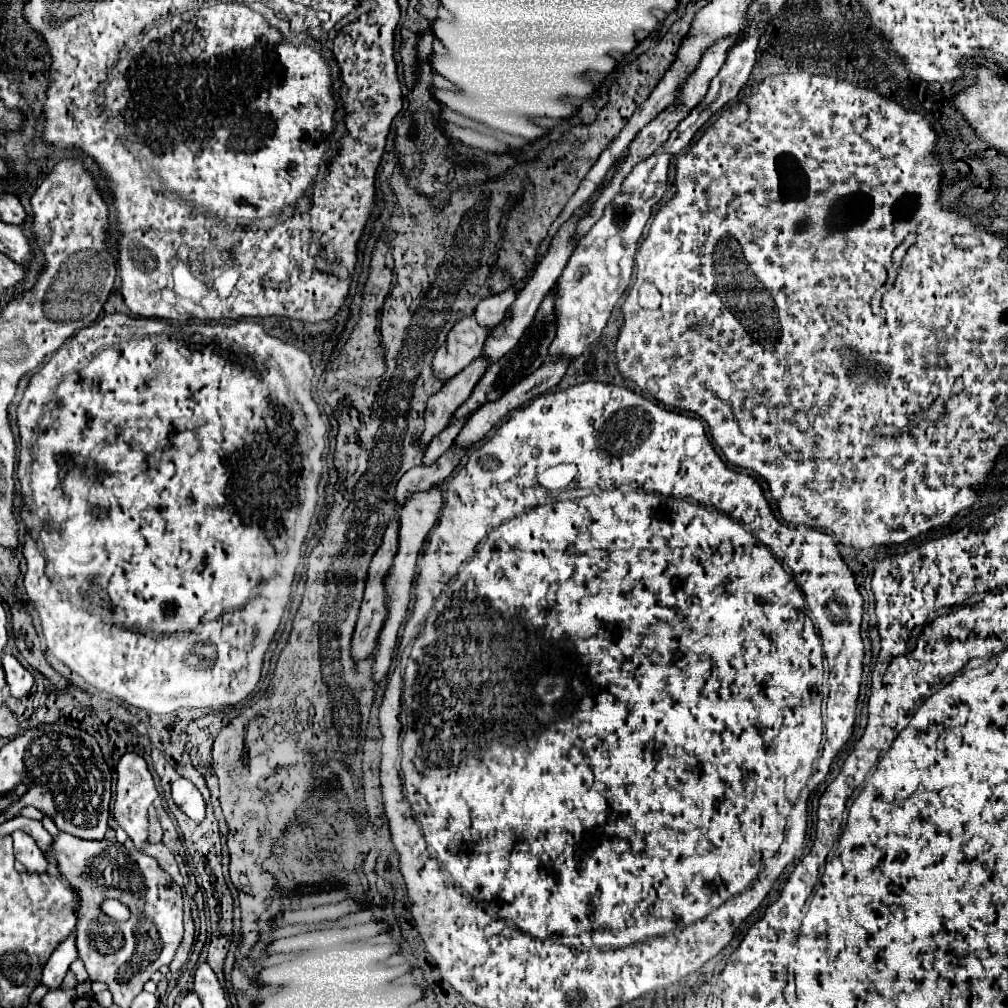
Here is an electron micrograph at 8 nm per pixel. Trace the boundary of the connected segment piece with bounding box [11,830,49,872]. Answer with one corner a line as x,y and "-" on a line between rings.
17,830
11,834
11,838
13,838
15,859
27,868
27,872
47,872
49,862
43,856
43,852
39,852
39,846
35,844
35,840
31,840
31,836

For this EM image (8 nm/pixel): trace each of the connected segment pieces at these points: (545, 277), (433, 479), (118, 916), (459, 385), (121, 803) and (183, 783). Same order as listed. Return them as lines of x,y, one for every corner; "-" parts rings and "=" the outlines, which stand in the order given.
587,204
581,206
581,208
575,212
575,218
571,218
569,222
565,222
565,224
559,228
557,236
551,240
549,252
539,260
539,264
537,264
533,276
529,278
529,282
525,284
525,288
519,290
517,300
513,302
511,310
509,310
507,316
503,318
503,324
495,326
495,328
489,332
489,336
487,336
485,344
483,344
483,352
481,352
481,358
485,358
489,364
495,364
495,360
499,360
499,356
503,356
503,352
509,352
511,348
515,348
515,344
519,342
519,336
523,336
523,332
525,332
527,326
531,326
531,320
535,318
535,312
537,312
539,304
543,302
543,298
545,298
545,296
549,294
549,290
553,288
555,280
559,278
561,270
565,268
565,264
567,264
567,260
569,260
569,256
571,256
571,252
573,252
573,246
571,246
571,234
575,232
575,222
581,218
581,214
583,214
587,208
589,208
=
447,450
433,466
415,466
403,474
395,488
397,506
403,508
403,496
407,496
407,492
427,492
431,484
441,484
459,466
465,454
467,452
461,450
=
105,900
101,904
101,910
107,916
111,916
113,920
129,920
129,916
131,916
131,910
125,904
121,904
119,900
=
477,358
457,376
453,376
435,396
429,398
427,410
425,410
425,432
421,436
423,448
431,442
431,438
435,438
443,428
447,428
449,418
467,400
467,396
471,394
473,386
483,376
487,366
489,364
485,360
=
135,752
123,754
115,770
117,770
117,790
115,790
117,798
115,798
113,814
115,814
117,822
119,822
119,826
133,840
135,848
143,848
147,844
147,836
149,836
149,814
147,814
147,808
157,798
157,788
155,788
153,776
151,776
145,760
139,754
135,754
=
181,778
173,784
173,800
193,822
201,824
205,820
205,800
189,780

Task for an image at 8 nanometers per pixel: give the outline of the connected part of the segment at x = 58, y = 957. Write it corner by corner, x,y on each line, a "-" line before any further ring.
71,934
65,942
57,946
57,950
51,954
49,962
43,968
43,978
41,984
47,986
49,990
57,990
71,966
71,962
77,958
77,948
75,948
75,934

